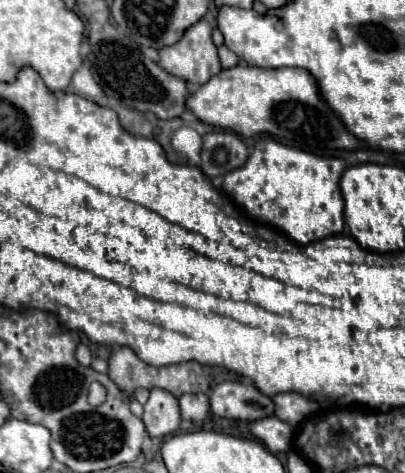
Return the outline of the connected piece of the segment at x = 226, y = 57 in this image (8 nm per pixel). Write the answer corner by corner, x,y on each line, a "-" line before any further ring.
225,45
219,47
219,55
221,55
221,65
223,65
225,69
239,65
239,57
237,57
233,51
229,51

